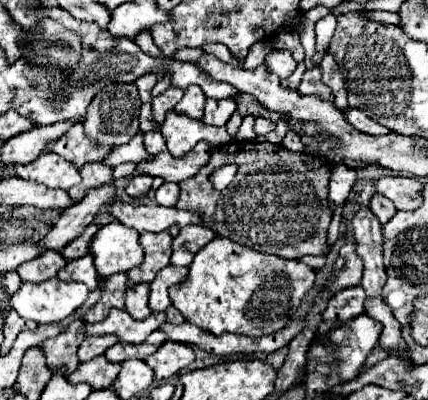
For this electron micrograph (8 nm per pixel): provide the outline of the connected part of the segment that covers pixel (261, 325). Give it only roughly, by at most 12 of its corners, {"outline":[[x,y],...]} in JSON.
{"outline":[[216,237],[170,299],[208,333],[290,323],[314,269]]}

